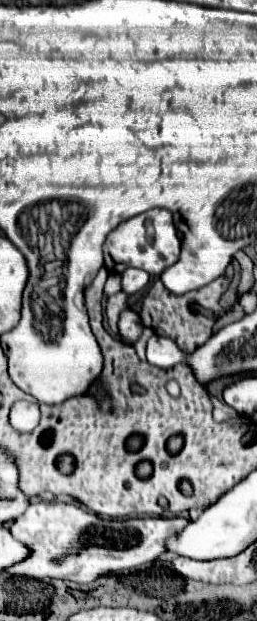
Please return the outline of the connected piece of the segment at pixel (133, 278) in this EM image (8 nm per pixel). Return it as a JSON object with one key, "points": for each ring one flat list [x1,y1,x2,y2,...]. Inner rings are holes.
{"points":[[125,268,121,272,121,280,123,280,123,292,133,294,143,289,150,280,150,275,143,269]]}

